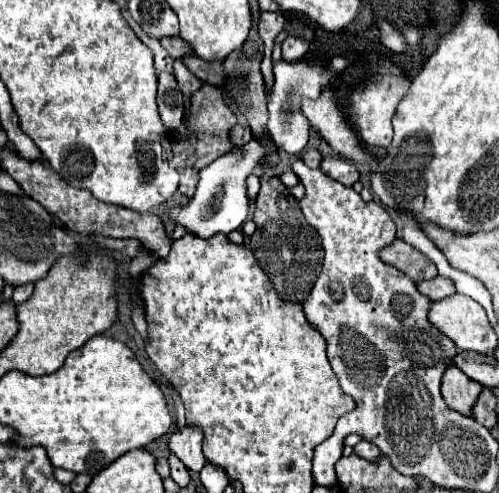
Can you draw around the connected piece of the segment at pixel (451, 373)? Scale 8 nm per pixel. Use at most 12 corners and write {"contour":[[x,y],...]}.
{"contour":[[455,365],[441,379],[445,403],[467,417],[483,387]]}

